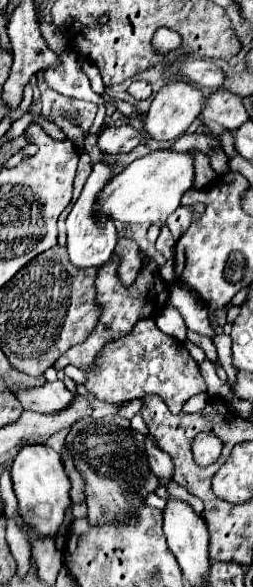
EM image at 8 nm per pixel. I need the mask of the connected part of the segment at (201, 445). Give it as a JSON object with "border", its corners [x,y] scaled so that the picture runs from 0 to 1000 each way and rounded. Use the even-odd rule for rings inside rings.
{"border":[[[783,739],[759,760],[767,760],[767,784],[791,794],[822,794],[822,790],[854,787],[870,777],[870,767],[877,767],[877,753],[830,739]]]}

